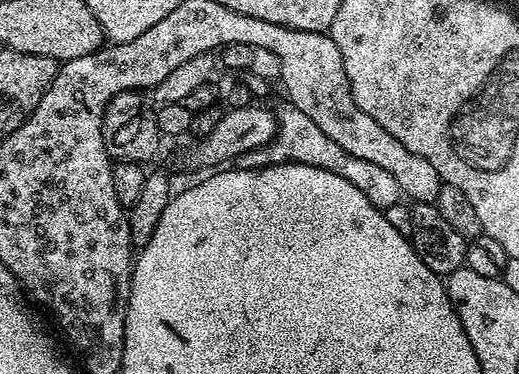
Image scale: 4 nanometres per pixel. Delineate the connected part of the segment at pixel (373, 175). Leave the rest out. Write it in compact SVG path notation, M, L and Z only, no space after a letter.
M290 101L284 102L283 108L278 108L275 137L267 146L259 148L257 158L259 158L258 162L263 165L294 161L321 169L329 169L333 173L345 177L345 181L357 185L357 189L361 189L361 193L365 193L365 197L369 197L371 204L380 209L398 203L401 199L397 180L386 169L381 169L369 161L361 161L357 154L350 155L345 149L341 149L341 145L337 145L337 141L329 141L329 137L325 137L324 131L307 114L301 113L301 109L294 107Z

